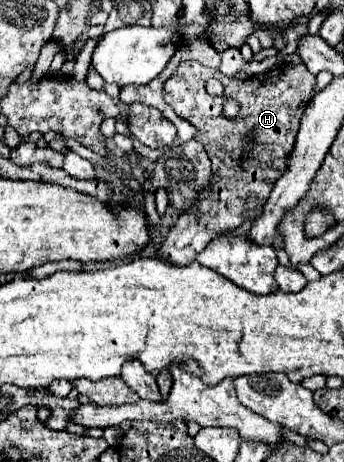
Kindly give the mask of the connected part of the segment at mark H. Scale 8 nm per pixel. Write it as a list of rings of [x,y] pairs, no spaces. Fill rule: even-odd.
[[[180,62],[172,78],[164,82],[164,100],[180,118],[198,128],[196,140],[204,144],[212,160],[214,178],[210,188],[198,194],[196,206],[178,218],[176,226],[164,238],[158,256],[172,264],[190,264],[212,238],[238,228],[248,218],[260,216],[274,182],[288,168],[298,124],[312,100],[314,88],[316,76],[310,74],[304,64],[280,64],[266,74],[234,80],[198,62]],[[210,78],[222,82],[222,96],[208,94],[206,82]],[[224,98],[232,98],[240,104],[236,118],[226,118],[222,114]]]

